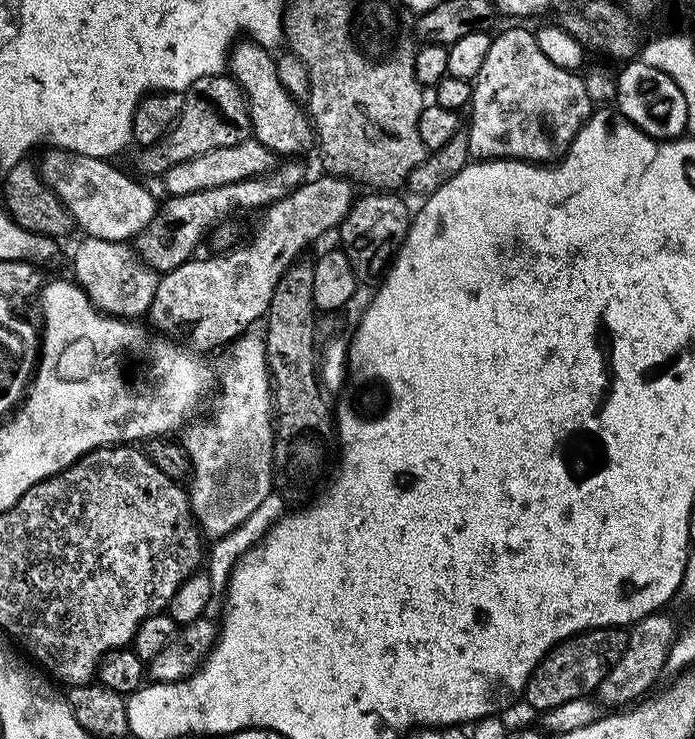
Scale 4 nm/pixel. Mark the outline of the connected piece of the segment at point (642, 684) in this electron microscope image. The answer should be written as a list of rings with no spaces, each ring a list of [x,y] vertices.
[[[664,610],[652,612],[627,629],[622,658],[614,662],[614,666],[608,671],[606,678],[602,678],[594,693],[595,699],[605,709],[620,710],[637,703],[641,697],[657,687],[656,679],[665,675],[668,652],[678,635],[678,627],[676,628],[675,622],[666,613]]]

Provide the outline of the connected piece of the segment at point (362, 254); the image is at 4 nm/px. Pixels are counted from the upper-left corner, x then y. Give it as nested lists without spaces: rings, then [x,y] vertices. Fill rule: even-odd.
[[[372,190],[369,193],[369,196],[361,195],[353,202],[352,209],[338,229],[339,247],[346,254],[361,285],[375,285],[378,278],[383,277],[396,251],[402,246],[413,218],[413,213],[408,212],[407,206],[391,191]]]

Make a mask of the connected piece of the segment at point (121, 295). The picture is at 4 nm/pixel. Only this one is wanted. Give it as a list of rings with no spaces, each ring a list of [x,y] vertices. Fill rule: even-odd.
[[[87,235],[82,240],[72,256],[71,275],[90,298],[92,305],[109,316],[143,317],[154,302],[154,290],[158,290],[160,281],[158,273],[142,262],[131,243],[107,241]]]

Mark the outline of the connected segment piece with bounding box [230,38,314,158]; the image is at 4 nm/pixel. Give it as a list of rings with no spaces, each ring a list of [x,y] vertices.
[[[241,39],[230,52],[230,75],[248,99],[252,136],[260,144],[280,158],[296,158],[301,155],[299,152],[313,147],[312,121],[301,101],[295,100],[279,82],[276,61],[269,49],[253,40]]]

